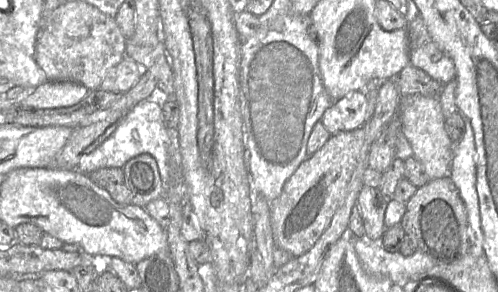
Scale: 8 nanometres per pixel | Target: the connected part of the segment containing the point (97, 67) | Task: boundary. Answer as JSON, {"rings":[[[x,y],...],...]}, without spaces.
{"rings":[[[64,2],[44,20],[36,42],[36,61],[50,81],[71,81],[85,86],[89,91],[100,89],[107,72],[126,56],[127,39],[122,34],[115,17],[85,2]]]}

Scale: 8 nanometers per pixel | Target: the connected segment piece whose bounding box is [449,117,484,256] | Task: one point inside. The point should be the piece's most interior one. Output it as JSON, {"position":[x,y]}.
{"position":[463,172]}

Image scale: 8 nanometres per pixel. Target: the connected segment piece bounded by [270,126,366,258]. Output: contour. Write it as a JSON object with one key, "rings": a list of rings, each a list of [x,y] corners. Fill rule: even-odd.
{"rings":[[[363,126],[341,131],[331,135],[318,151],[300,164],[285,183],[281,195],[270,205],[270,223],[276,247],[296,258],[315,245],[343,201],[365,141]]]}

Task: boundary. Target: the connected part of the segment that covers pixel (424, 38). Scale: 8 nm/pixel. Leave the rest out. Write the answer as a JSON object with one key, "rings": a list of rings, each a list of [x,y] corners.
{"rings":[[[417,16],[407,25],[406,30],[410,65],[442,84],[453,81],[456,76],[454,61],[433,41],[423,18]]]}

